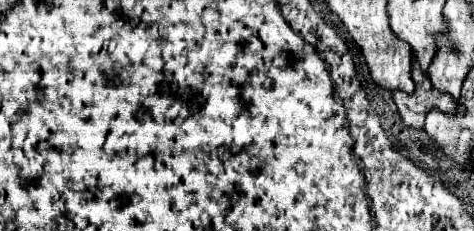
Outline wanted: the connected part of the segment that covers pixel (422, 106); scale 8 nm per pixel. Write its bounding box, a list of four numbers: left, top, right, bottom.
[394,61,456,129]

